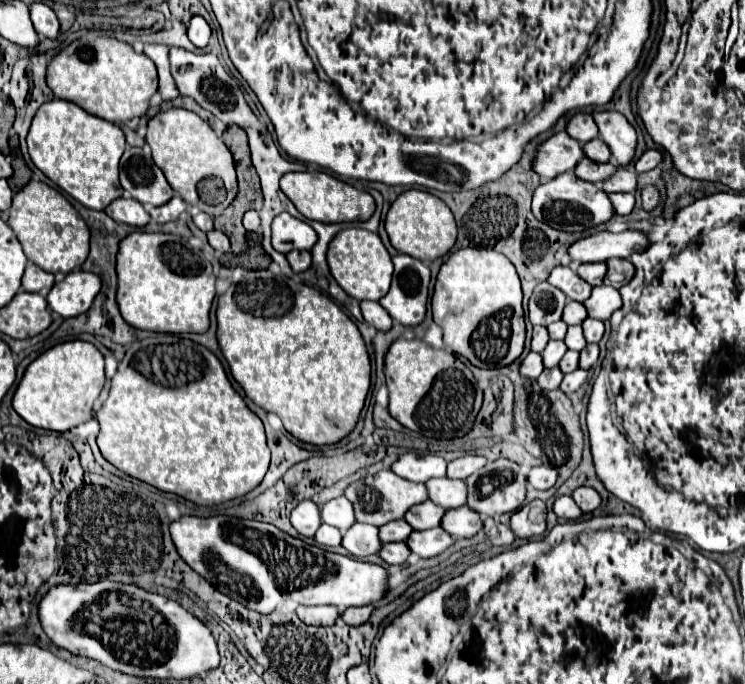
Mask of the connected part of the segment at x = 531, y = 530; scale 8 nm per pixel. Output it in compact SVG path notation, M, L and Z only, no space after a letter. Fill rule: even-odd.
M532 500L530 504L516 510L510 518L510 528L518 538L534 538L546 530L546 506L542 500Z

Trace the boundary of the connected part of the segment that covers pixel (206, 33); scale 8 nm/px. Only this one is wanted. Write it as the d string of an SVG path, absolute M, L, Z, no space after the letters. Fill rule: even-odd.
M192 16L190 24L188 24L188 38L194 46L204 48L210 40L210 26L202 16Z

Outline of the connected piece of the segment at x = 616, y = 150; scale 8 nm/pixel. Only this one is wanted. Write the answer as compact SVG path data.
M616 110L592 112L592 118L596 120L600 138L608 144L612 156L618 160L618 164L626 166L632 160L634 148L636 148L634 126Z

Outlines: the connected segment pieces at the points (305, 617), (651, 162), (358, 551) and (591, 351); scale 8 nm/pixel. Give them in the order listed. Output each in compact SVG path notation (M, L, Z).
M300 606L298 618L310 626L332 626L340 618L340 612L334 606Z
M646 150L638 158L638 162L634 164L634 168L636 168L636 172L648 172L648 170L656 168L660 160L662 160L662 152L658 152L658 150Z
M360 522L352 524L352 528L348 528L348 532L342 534L342 548L354 558L376 554L380 550L378 528L370 524L360 524Z
M588 344L588 346L580 352L580 362L578 362L578 366L580 366L582 370L588 370L596 360L598 360L598 344Z

